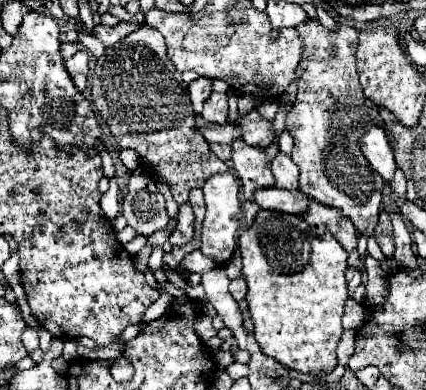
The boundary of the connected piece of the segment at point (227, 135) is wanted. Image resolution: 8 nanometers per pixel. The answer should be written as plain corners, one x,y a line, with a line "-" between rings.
197,115
195,119
197,119
197,125
199,125
201,133
211,143
227,143
227,145
231,145
235,139
241,139
241,131
233,123
215,125
215,123
207,123
205,119
201,119
201,115

